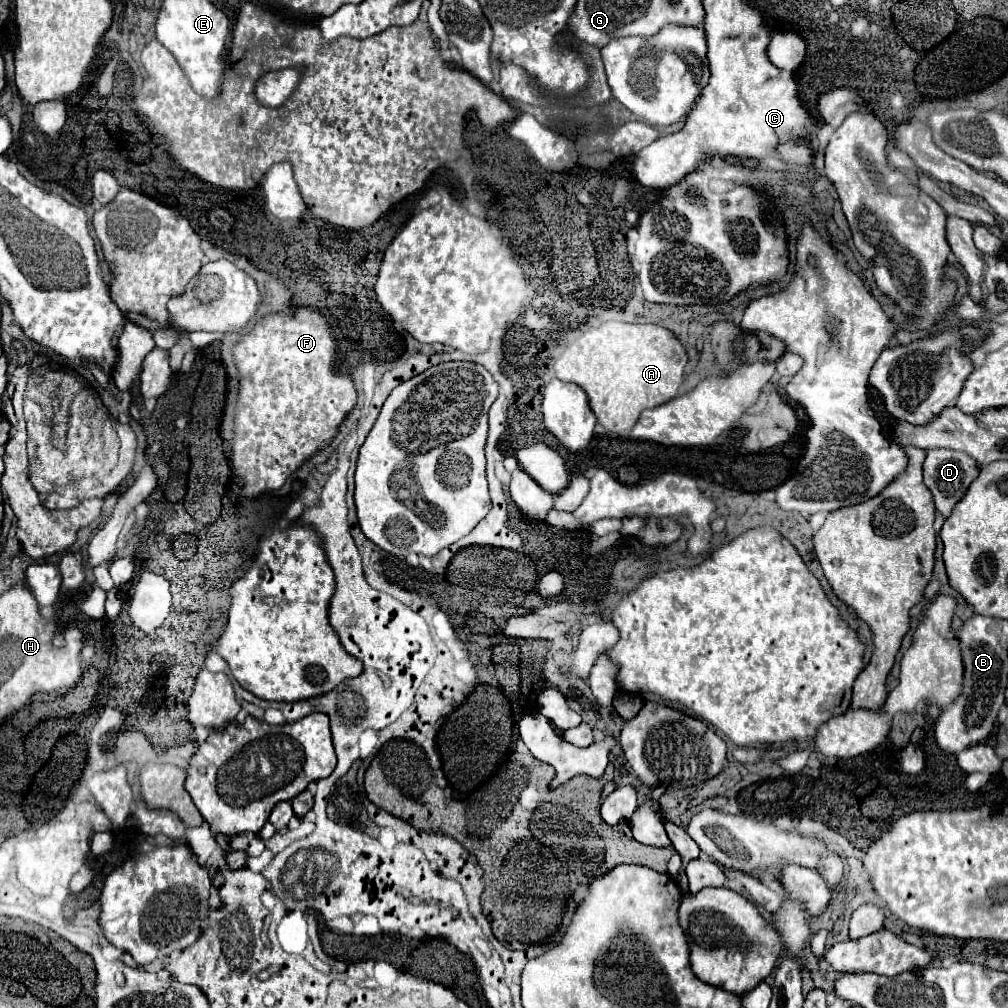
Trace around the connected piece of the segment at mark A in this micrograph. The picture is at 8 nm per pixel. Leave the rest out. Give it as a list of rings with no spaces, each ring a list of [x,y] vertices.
[[[607,321],[601,327],[583,327],[579,335],[567,345],[563,355],[555,363],[557,379],[577,383],[589,397],[591,411],[597,421],[607,429],[610,436],[627,434],[637,423],[643,409],[659,407],[665,401],[677,397],[677,389],[683,383],[683,369],[687,363],[687,353],[673,331],[659,325],[631,325],[621,321]]]

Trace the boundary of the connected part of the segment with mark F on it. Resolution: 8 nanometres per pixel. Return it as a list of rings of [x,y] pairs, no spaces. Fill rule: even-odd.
[[[295,309],[291,313],[267,313],[251,333],[239,337],[233,345],[233,359],[239,369],[239,395],[233,419],[231,463],[243,485],[233,489],[233,499],[257,499],[263,493],[279,491],[281,485],[307,459],[325,449],[337,435],[343,419],[353,411],[357,401],[355,385],[349,377],[335,373],[335,337],[323,315],[311,309]]]

